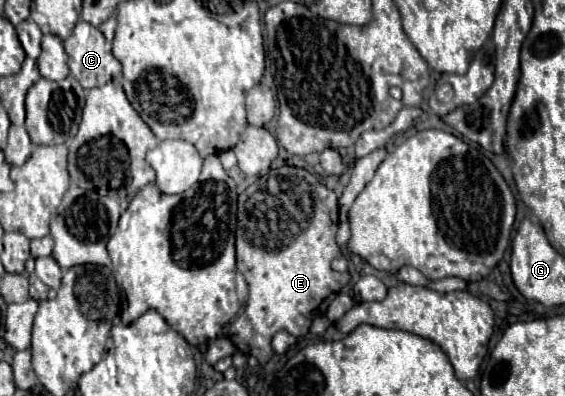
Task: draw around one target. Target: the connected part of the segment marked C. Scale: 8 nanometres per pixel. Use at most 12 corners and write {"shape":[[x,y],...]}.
{"shape":[[84,20],[64,40],[68,80],[82,107],[122,72],[112,44]]}

